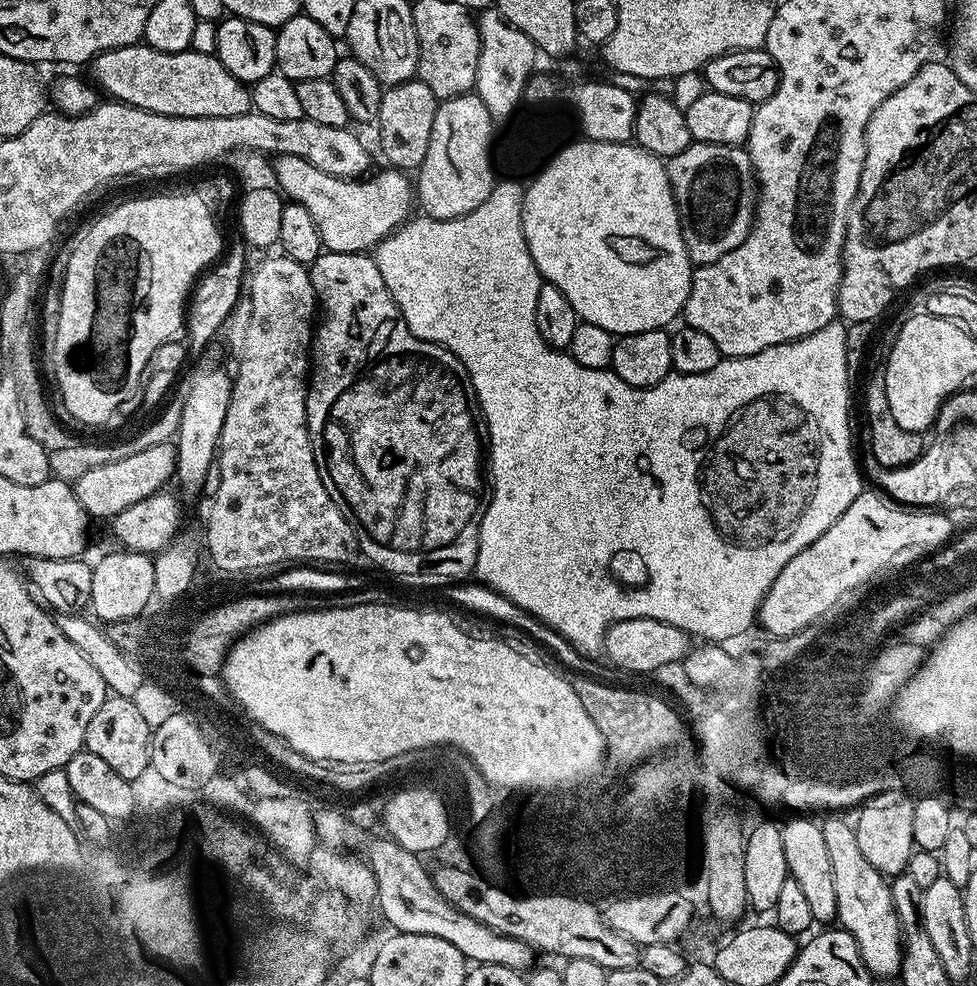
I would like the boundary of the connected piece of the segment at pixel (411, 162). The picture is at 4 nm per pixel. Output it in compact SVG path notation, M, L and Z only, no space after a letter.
M413 78L384 88L384 97L380 107L380 152L396 170L419 169L422 158L430 146L430 130L434 130L434 114L438 101L434 90L418 78Z

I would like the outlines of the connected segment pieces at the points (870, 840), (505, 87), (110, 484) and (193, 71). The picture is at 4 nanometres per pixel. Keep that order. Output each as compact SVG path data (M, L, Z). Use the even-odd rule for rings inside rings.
M883 790L859 805L854 827L858 847L866 860L887 878L895 878L907 869L916 843L914 842L914 806L916 800L904 790Z
M489 6L478 16L478 27L480 53L474 92L486 102L486 110L490 110L493 121L500 122L519 106L520 99L525 99L528 81L537 71L538 49L533 40L526 38L526 34L522 34L522 30L513 26L495 7Z
M164 441L131 454L128 458L87 470L75 480L74 487L78 502L82 504L82 510L86 510L89 517L115 518L118 514L122 514L122 510L134 506L134 502L142 502L161 491L167 485L164 483L168 479L171 481L175 475L176 446L175 443Z
M146 43L131 44L103 52L91 61L91 79L101 80L111 99L167 116L237 116L253 111L249 85L242 83L215 54L163 52Z

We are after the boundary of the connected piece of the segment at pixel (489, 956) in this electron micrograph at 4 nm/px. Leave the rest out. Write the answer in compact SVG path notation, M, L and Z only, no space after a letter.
M390 838L383 839L366 841L363 855L373 870L373 877L377 879L379 913L382 912L388 919L392 930L406 934L430 934L434 938L442 938L444 942L458 946L465 960L476 964L498 963L500 966L519 970L528 970L533 967L533 945L526 940L519 940L516 936L503 936L501 932L496 932L490 926L475 920L470 914L464 914L450 902L446 902L446 898L438 894L429 871L426 868L424 870L420 865L421 857L417 853L398 846L398 842Z

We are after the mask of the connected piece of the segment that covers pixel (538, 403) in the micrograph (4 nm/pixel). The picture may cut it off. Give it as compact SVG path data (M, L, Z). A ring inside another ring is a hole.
M497 183L490 198L482 202L478 210L470 210L470 214L453 220L417 215L401 224L374 249L382 282L386 282L386 290L390 290L393 302L400 307L408 329L419 340L429 340L466 366L468 379L480 403L482 420L486 425L486 460L492 463L492 472L490 468L488 508L480 518L475 579L559 633L581 654L599 653L604 647L604 634L608 627L634 618L654 618L663 624L678 626L689 637L701 636L700 640L704 642L732 640L742 635L751 624L757 623L760 603L774 578L778 578L782 566L786 566L794 554L806 550L806 546L814 543L823 532L830 530L862 491L860 468L852 453L852 432L848 429L847 327L833 322L801 340L770 346L758 354L722 358L718 366L706 370L706 374L670 374L649 388L630 386L607 368L590 370L578 366L567 351L550 347L542 334L538 334L536 307L542 277L534 266L534 258L530 258L522 230L524 189L523 183Z

